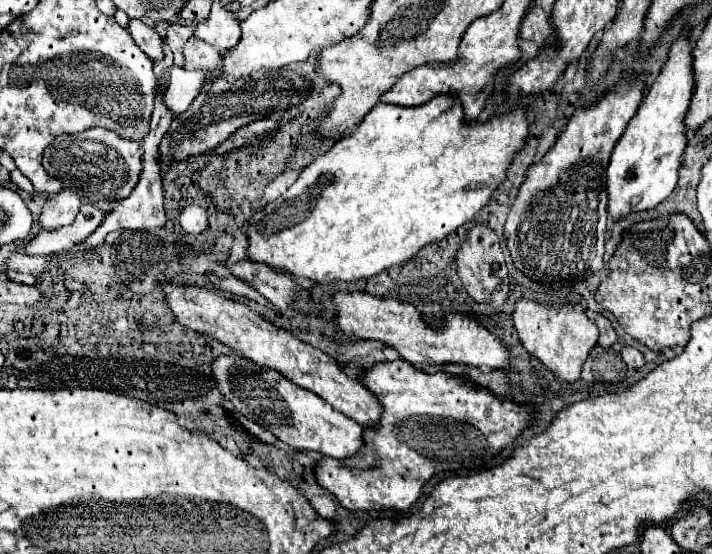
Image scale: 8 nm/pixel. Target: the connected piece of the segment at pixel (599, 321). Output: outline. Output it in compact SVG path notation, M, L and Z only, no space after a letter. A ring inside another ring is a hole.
M597 316L597 318L595 318L595 324L599 326L599 332L601 332L599 342L597 342L601 348L611 348L615 342L619 342L619 338L617 338L611 322L609 322L605 316Z

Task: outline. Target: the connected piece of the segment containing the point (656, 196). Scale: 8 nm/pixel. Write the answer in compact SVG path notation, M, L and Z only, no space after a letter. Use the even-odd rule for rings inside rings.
M679 38L669 52L667 64L649 88L649 94L611 154L607 166L607 212L613 222L625 220L631 212L643 212L659 206L673 192L677 184L679 158L685 150L683 116L691 100L691 90L691 44L687 38Z

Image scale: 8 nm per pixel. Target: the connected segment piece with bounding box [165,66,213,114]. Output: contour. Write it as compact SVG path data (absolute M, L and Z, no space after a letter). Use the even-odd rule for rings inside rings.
M173 66L171 68L171 82L165 94L165 104L175 112L181 114L189 108L189 104L193 102L193 98L201 92L205 80L213 76L213 72L209 70L183 70Z

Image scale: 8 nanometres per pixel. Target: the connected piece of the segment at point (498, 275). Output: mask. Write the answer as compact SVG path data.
M475 226L467 232L467 240L461 244L461 250L457 252L457 274L465 284L467 294L471 300L479 304L487 304L491 308L491 314L497 316L503 312L505 302L509 298L509 274L505 266L505 258L499 246L499 240L493 230L487 226Z

